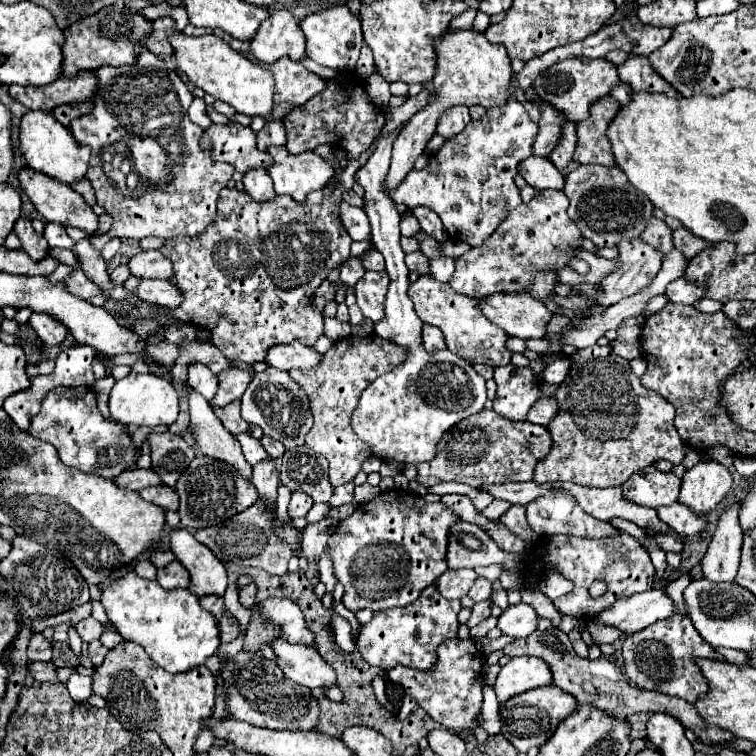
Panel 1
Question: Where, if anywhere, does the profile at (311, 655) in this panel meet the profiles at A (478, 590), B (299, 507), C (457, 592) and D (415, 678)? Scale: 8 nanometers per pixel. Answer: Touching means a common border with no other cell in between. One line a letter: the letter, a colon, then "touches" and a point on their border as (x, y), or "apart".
A: apart
B: apart
C: apart
D: apart

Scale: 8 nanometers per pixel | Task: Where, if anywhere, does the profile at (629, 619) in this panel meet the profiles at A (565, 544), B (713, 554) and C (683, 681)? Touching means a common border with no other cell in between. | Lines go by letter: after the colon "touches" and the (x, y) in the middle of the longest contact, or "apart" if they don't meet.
A: touches (621, 598)
B: apart
C: touches (649, 625)

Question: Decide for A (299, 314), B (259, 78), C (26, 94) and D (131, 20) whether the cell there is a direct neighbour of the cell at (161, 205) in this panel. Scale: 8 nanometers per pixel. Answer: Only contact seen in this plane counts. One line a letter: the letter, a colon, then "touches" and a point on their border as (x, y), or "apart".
A: touches (204, 230)
B: touches (183, 77)
C: touches (96, 85)
D: touches (120, 64)

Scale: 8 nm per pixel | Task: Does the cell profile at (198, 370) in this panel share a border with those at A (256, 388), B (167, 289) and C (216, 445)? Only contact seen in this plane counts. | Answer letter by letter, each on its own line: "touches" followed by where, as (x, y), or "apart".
A: apart
B: apart
C: touches (199, 394)

